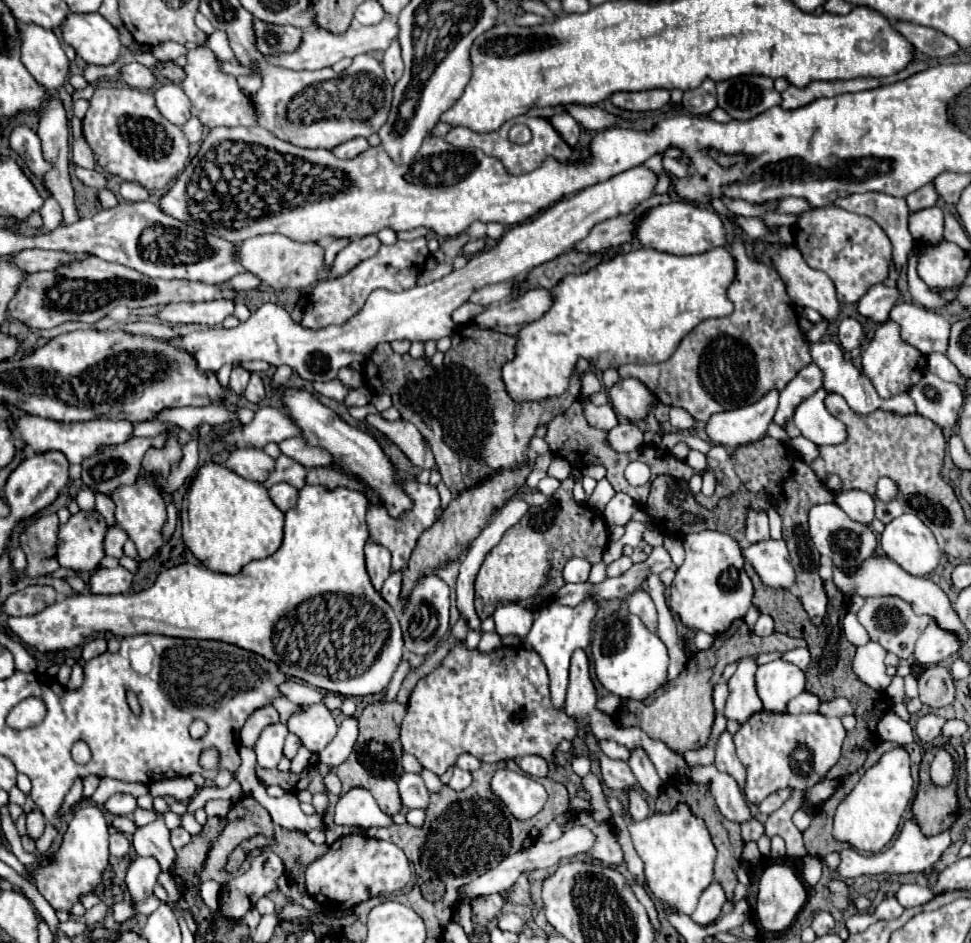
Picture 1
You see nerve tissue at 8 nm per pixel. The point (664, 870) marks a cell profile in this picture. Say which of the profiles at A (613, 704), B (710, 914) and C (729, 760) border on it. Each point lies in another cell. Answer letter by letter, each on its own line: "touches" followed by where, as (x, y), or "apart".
A: apart
B: touches (700, 895)
C: apart

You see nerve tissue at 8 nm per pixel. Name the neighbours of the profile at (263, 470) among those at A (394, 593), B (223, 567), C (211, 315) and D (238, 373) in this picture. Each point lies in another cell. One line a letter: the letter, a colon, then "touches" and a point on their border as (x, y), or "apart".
A: apart
B: touches (242, 476)
C: apart
D: apart

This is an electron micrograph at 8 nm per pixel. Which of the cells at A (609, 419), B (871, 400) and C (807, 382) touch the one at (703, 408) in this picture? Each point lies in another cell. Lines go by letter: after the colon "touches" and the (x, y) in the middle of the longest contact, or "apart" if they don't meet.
A: apart
B: touches (810, 353)
C: touches (796, 375)

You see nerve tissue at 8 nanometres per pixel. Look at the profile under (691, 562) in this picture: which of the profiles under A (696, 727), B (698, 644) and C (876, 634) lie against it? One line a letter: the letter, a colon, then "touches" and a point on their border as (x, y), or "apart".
A: touches (729, 626)
B: touches (705, 632)
C: apart

